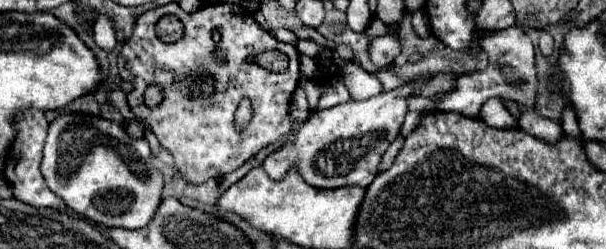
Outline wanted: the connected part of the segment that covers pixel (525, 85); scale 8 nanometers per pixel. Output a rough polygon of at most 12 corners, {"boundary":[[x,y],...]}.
{"boundary":[[523,28],[483,34],[491,64],[439,96],[445,112],[479,115],[490,97],[519,104],[517,124],[555,142],[535,112],[537,68]]}

